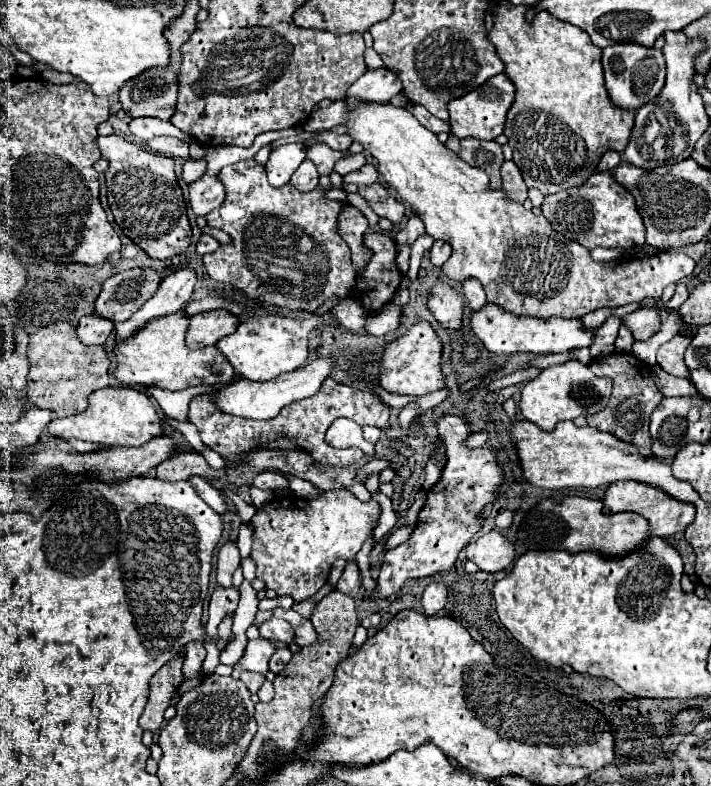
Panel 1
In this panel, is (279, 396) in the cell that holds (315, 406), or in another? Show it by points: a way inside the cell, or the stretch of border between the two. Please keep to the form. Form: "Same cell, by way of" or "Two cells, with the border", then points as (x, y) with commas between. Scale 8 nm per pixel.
Two cells, with the border (210, 395), (211, 401), (218, 408), (218, 411), (241, 418), (267, 421), (276, 418), (280, 411), (289, 404), (317, 394), (323, 382), (330, 377)

